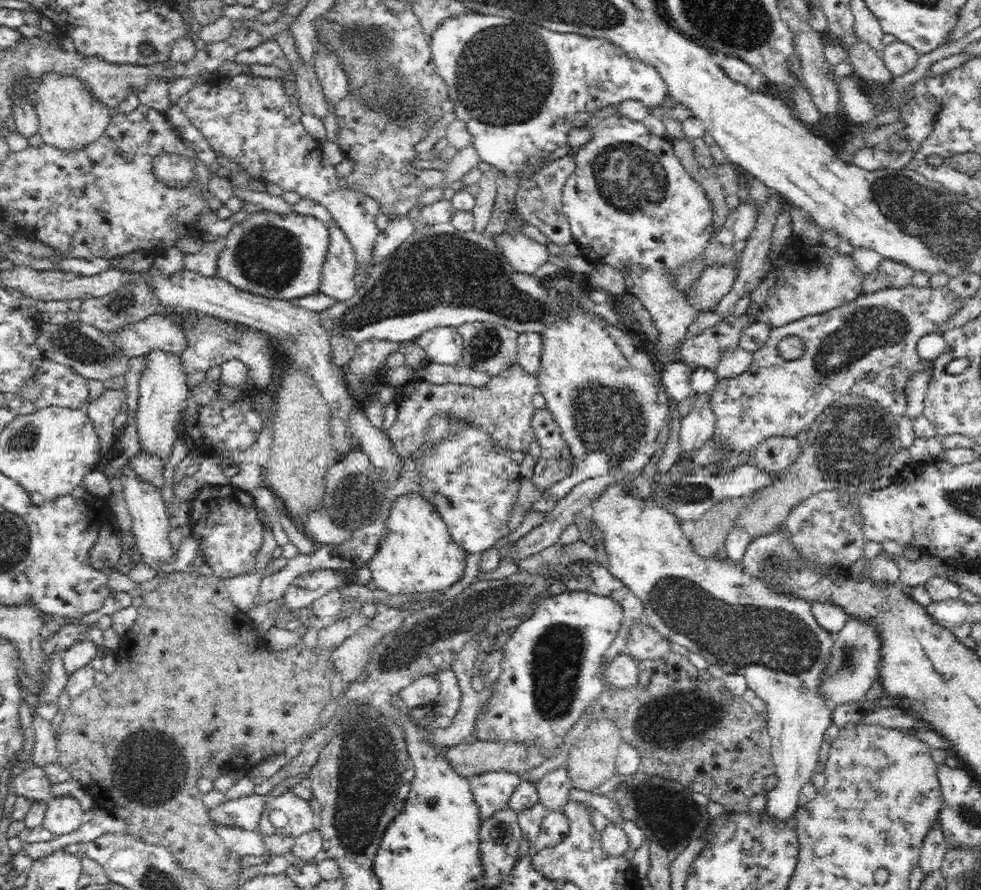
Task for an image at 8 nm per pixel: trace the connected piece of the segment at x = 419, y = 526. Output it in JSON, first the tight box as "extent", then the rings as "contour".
{"extent":[367,492,468,594],"contour":[[[412,492],[400,494],[390,506],[385,522],[385,534],[367,567],[372,572],[372,581],[387,594],[412,594],[438,590],[445,592],[462,579],[468,555],[467,551],[452,539],[448,525],[434,503],[430,502],[422,492]]]}

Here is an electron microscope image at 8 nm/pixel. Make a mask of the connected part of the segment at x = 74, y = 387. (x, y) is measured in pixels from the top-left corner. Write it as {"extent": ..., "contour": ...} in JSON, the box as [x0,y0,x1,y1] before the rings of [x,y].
{"extent":[34,358,90,409],"contour":[[[49,358],[42,359],[34,380],[42,388],[39,404],[44,407],[50,404],[58,408],[73,405],[85,409],[90,400],[86,378],[69,366],[58,364]]]}

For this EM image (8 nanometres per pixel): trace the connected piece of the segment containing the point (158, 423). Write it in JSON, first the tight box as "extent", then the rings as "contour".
{"extent":[137,349,188,463],"contour":[[[166,349],[150,350],[144,360],[144,370],[140,372],[139,409],[137,411],[137,432],[142,451],[159,454],[166,463],[172,452],[172,444],[179,435],[174,431],[174,424],[180,422],[180,410],[184,408],[188,393],[188,372],[182,361],[182,354]]]}

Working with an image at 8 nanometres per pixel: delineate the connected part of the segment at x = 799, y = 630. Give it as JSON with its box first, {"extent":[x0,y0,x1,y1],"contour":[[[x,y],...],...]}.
{"extent":[592,482,837,818],"contour":[[[622,482],[616,483],[608,487],[604,494],[595,501],[592,506],[594,518],[601,523],[602,532],[606,536],[606,548],[608,557],[610,557],[610,572],[612,575],[620,578],[628,588],[632,589],[646,604],[644,610],[644,623],[649,625],[660,635],[666,637],[671,642],[676,642],[685,646],[690,652],[698,652],[705,656],[709,665],[718,664],[723,670],[730,674],[742,675],[743,681],[748,689],[756,692],[756,695],[766,704],[765,715],[769,724],[769,733],[772,739],[773,759],[777,767],[775,774],[777,775],[777,785],[767,794],[767,809],[778,818],[786,818],[787,815],[792,814],[799,804],[799,794],[802,784],[816,772],[816,766],[820,762],[820,750],[824,744],[824,734],[826,730],[833,724],[833,709],[830,699],[824,693],[825,672],[831,665],[830,659],[833,657],[833,646],[837,641],[837,636],[828,631],[818,620],[814,617],[811,610],[811,604],[808,599],[800,598],[795,594],[780,592],[774,590],[762,578],[754,577],[750,572],[746,571],[744,562],[738,562],[729,557],[726,560],[718,558],[715,555],[702,555],[692,543],[690,537],[684,535],[680,527],[681,521],[674,514],[671,513],[666,506],[661,503],[656,503],[652,499],[642,499],[636,495],[630,495],[622,491],[620,487]]]}

